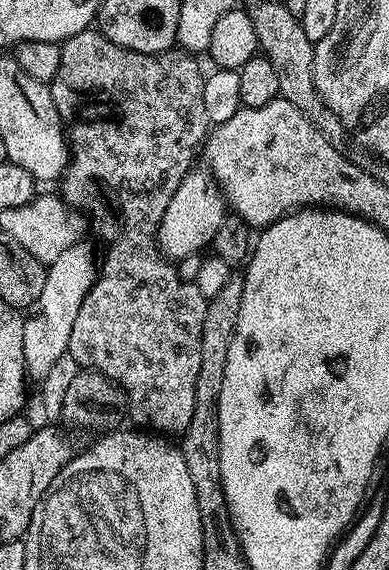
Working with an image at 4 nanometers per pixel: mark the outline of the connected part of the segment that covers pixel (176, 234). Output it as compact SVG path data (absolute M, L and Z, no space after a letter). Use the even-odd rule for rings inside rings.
M191 169L187 175L185 175L178 191L174 193L169 204L166 206L161 226L163 234L168 234L166 251L173 260L179 261L178 259L184 259L187 255L192 255L195 251L202 250L203 247L207 248L209 244L211 244L213 237L218 233L218 229L225 221L225 196L218 186L213 172L211 170L208 171ZM215 182L218 188L216 188Z

